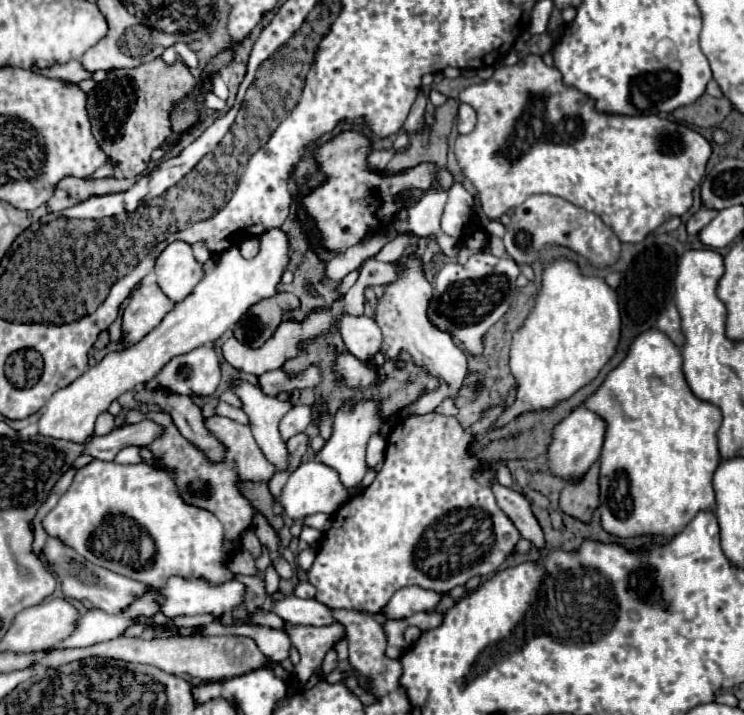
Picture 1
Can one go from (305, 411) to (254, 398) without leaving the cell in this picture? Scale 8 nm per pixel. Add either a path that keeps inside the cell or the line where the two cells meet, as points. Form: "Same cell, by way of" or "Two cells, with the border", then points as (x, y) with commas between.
Two cells, with the border (287, 444), (281, 439), (278, 426), (285, 413), (291, 407), (294, 407), (294, 404)

